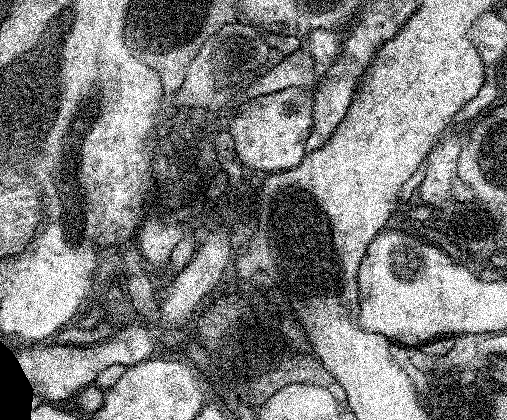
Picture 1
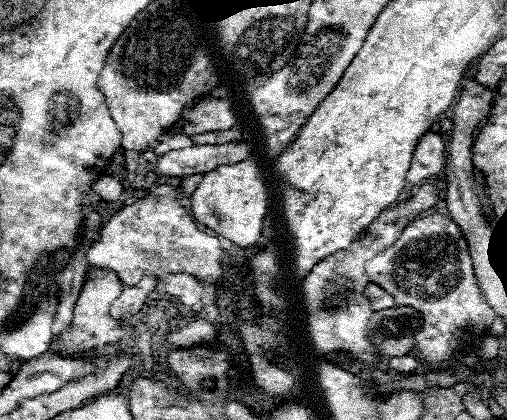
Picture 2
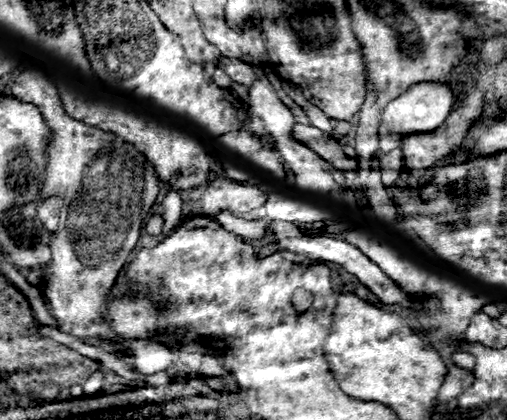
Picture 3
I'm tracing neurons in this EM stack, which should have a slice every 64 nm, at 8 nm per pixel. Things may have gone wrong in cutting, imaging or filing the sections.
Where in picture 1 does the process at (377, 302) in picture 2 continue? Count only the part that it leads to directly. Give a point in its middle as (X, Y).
(461, 192)

